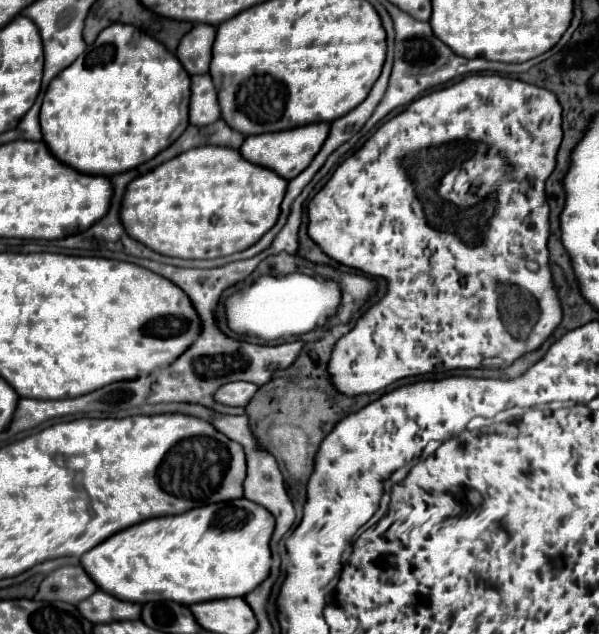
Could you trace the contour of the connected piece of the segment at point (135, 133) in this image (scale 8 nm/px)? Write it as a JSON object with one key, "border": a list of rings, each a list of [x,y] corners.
{"border":[[[114,23],[100,31],[98,39],[50,83],[40,109],[40,123],[44,141],[58,161],[76,171],[110,177],[118,171],[130,171],[146,163],[146,159],[156,157],[172,145],[190,123],[188,105],[190,75],[186,75],[178,57],[146,33],[140,33],[140,37],[134,39],[132,25]]]}

